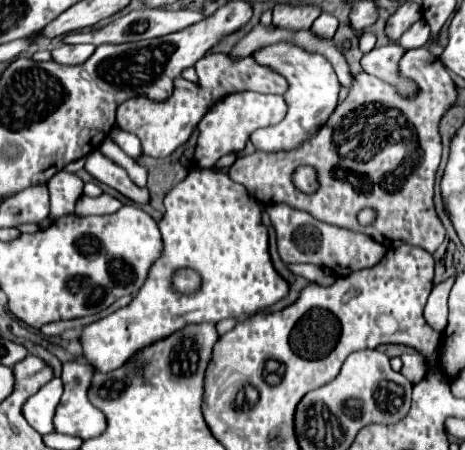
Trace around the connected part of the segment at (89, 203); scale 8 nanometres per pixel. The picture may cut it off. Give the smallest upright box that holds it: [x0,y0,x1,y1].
[75,193,121,215]

